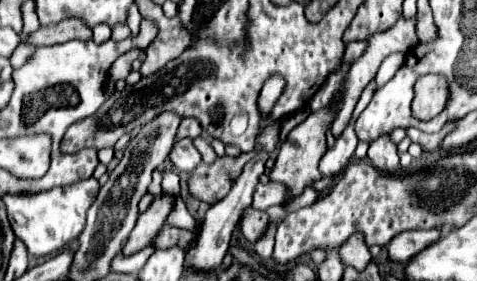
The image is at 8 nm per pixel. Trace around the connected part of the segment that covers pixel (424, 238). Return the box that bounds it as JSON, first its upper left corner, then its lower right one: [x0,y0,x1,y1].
[387,227,443,263]

